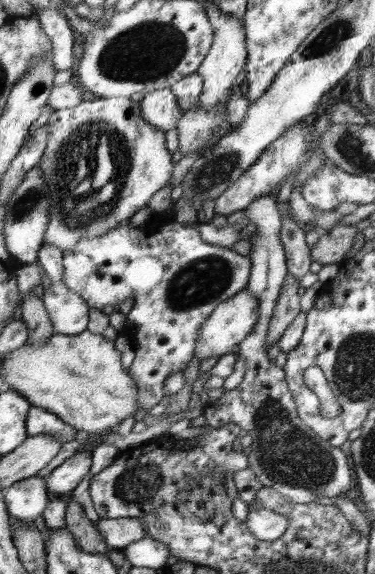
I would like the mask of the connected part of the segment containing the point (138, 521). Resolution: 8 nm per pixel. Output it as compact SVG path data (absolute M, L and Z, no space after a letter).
M141 518L100 519L96 528L106 545L115 550L123 550L146 537L146 527Z

